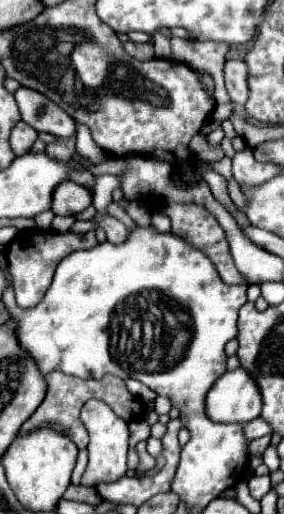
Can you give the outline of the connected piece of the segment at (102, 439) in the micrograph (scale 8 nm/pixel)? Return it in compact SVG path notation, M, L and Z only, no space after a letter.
M90 400L84 404L82 414L80 414L84 426L88 428L90 442L88 442L88 468L82 476L82 486L94 488L96 482L112 482L128 472L126 466L126 456L128 456L128 424L120 416L112 412L104 402L100 400Z

